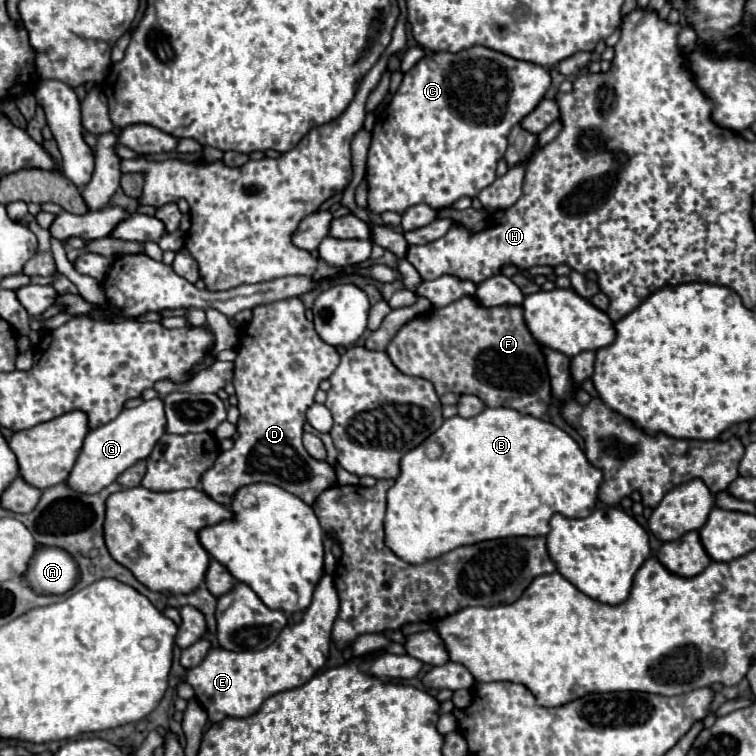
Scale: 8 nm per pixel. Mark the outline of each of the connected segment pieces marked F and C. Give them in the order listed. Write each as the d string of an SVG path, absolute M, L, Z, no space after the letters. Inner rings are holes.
M463 297L443 309L433 307L429 313L417 315L407 321L389 341L385 351L401 373L431 381L437 395L445 395L451 391L459 395L471 393L477 395L487 407L511 407L523 415L533 417L541 417L551 403L551 385L543 345L537 343L527 329L521 305L483 307L475 297Z
M481 45L463 49L459 53L441 51L425 55L411 71L407 71L399 85L399 93L395 91L385 115L373 127L373 139L365 167L367 209L377 215L385 211L403 215L409 207L419 203L425 203L431 209L445 209L461 197L477 197L481 189L495 181L495 167L505 155L511 129L539 105L549 85L549 69L529 61L513 59ZM489 65L497 65L507 77L495 79L497 73L491 73Z

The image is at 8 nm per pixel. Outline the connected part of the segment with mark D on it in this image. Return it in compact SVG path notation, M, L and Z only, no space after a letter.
M297 297L257 305L253 309L251 323L241 333L241 343L237 347L237 359L235 359L235 391L239 399L239 423L237 431L239 437L235 445L229 451L223 451L215 465L203 473L201 489L215 499L217 503L229 507L233 495L251 483L271 483L279 485L285 491L293 493L295 497L303 499L307 505L319 497L325 489L337 483L335 469L327 461L315 461L303 447L301 435L305 425L305 411L315 403L315 391L319 389L319 383L327 379L335 367L339 365L339 353L335 347L327 345L317 333L313 323L305 319L305 307Z

